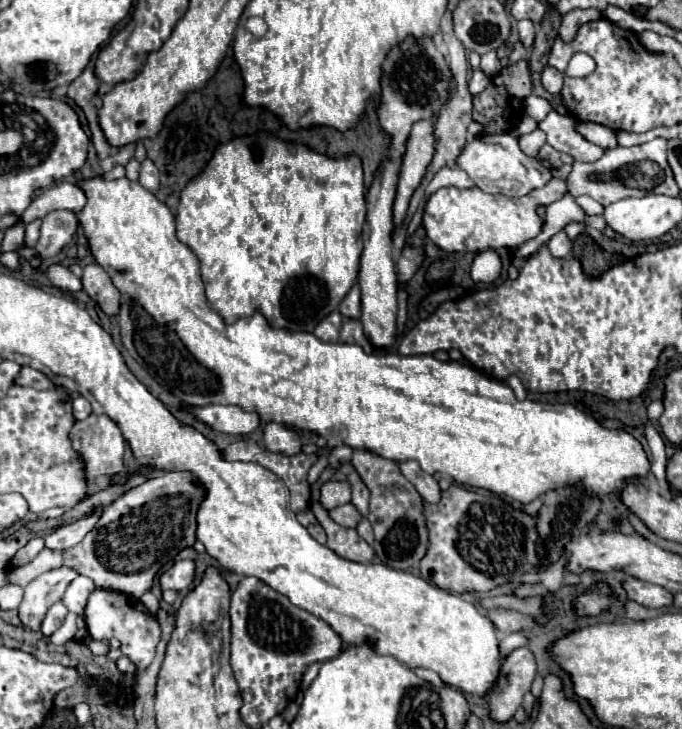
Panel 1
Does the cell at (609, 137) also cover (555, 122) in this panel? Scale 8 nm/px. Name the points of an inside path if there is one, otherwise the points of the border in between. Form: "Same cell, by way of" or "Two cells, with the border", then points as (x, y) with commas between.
Two cells, with the border (580, 122), (576, 124), (576, 130), (587, 141), (599, 145), (599, 147), (605, 150)

